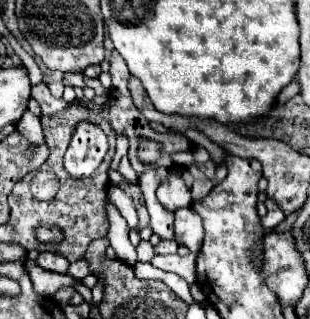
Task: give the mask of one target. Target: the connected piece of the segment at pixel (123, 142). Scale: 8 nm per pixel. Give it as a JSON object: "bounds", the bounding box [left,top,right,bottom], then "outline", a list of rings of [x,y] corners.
{"bounds":[111,134,128,171],"outline":[[[118,134],[118,148],[116,148],[115,155],[111,162],[112,169],[114,169],[116,171],[118,170],[120,160],[121,160],[122,156],[124,156],[124,154],[126,154],[126,152],[128,152],[128,140],[126,140],[126,138],[124,138],[124,136],[120,136],[120,134]]]}

